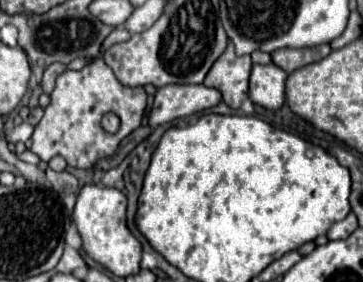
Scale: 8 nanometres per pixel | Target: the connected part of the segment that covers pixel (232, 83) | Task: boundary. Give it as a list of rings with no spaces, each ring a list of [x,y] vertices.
[[[228,39],[226,51],[216,59],[212,69],[208,71],[204,85],[218,89],[222,93],[222,101],[232,109],[238,109],[242,101],[248,97],[250,69],[252,69],[250,55],[238,57],[234,53],[232,41]]]

